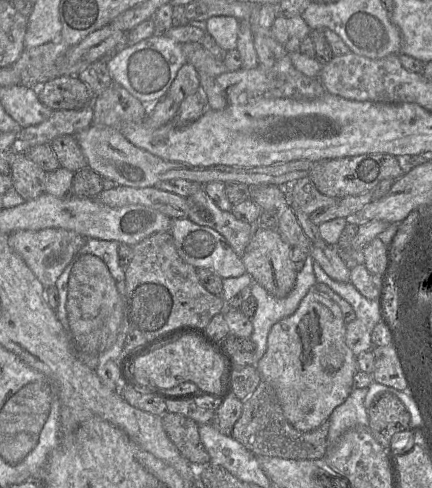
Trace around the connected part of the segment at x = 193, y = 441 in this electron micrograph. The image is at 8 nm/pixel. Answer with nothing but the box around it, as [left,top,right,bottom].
[161,412,211,468]

